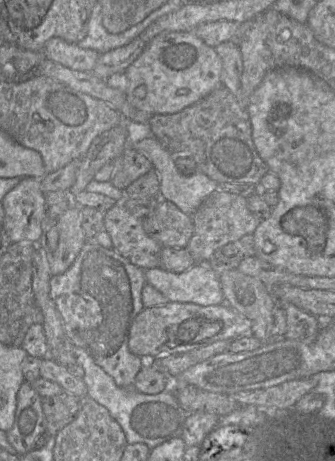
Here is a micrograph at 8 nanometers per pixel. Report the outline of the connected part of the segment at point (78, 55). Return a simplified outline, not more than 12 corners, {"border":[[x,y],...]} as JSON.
{"border":[[62,38],[45,56],[69,69],[92,72],[100,54]]}

